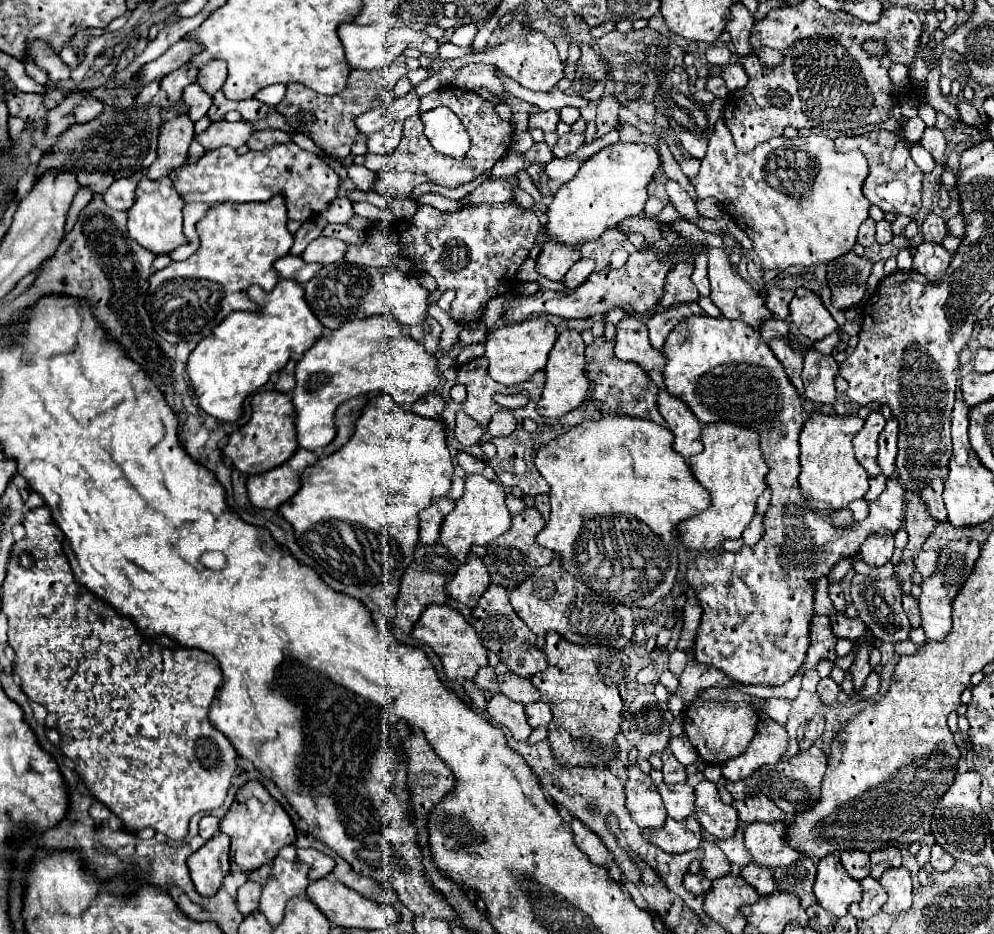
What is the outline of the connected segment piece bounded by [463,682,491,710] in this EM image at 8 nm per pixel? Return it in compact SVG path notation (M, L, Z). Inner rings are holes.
M463 682L463 688L465 688L465 694L473 700L473 704L479 708L479 710L485 710L489 700L491 700L491 694L489 692L483 692L481 688L475 686L475 682Z

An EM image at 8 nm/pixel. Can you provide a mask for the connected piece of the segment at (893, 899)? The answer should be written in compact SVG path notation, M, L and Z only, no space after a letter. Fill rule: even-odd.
M905 866L887 868L879 882L889 896L883 904L883 912L899 914L911 906L911 874Z

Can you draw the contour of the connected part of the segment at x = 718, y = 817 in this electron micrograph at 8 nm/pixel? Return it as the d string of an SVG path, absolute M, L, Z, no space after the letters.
M709 780L695 786L695 816L699 824L717 840L729 838L739 824L735 808L721 802L717 786Z

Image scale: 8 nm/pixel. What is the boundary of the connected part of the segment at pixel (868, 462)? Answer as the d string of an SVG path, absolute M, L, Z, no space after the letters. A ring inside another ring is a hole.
M869 412L867 420L865 420L865 426L853 438L855 458L867 470L869 476L881 474L881 470L877 466L877 438L879 438L883 428L885 428L883 414L881 412Z

